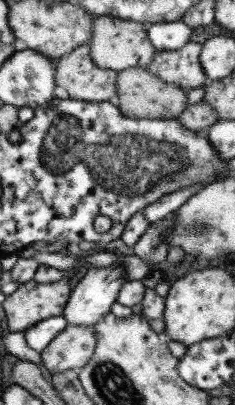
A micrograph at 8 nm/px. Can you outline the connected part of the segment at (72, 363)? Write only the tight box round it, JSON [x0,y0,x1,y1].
[40,326,95,374]

